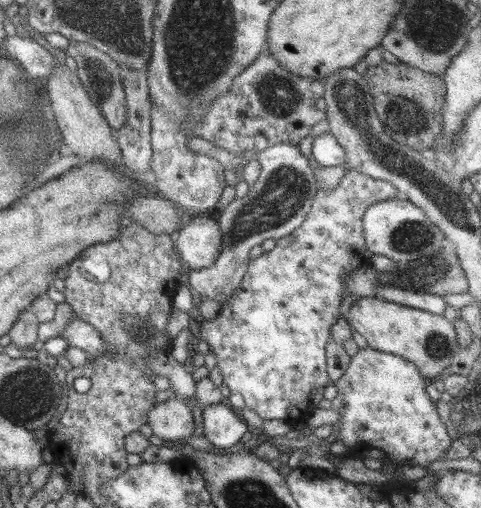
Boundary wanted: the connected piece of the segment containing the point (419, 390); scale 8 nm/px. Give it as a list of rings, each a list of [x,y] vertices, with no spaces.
[[[371,347],[358,349],[350,357],[345,372],[333,383],[337,394],[330,402],[341,416],[336,440],[347,448],[347,455],[361,460],[367,456],[389,460],[399,467],[426,467],[432,461],[443,461],[452,440],[437,414],[436,403],[425,392],[424,376],[416,366],[401,356]]]

